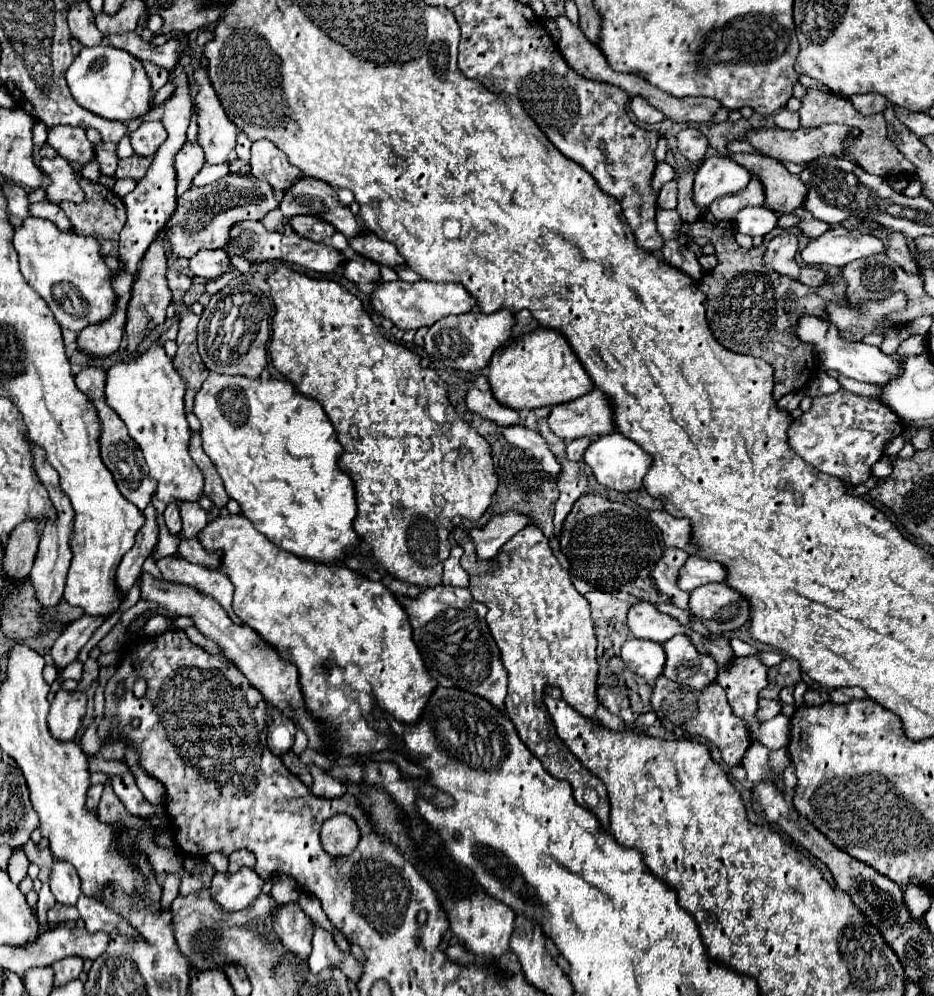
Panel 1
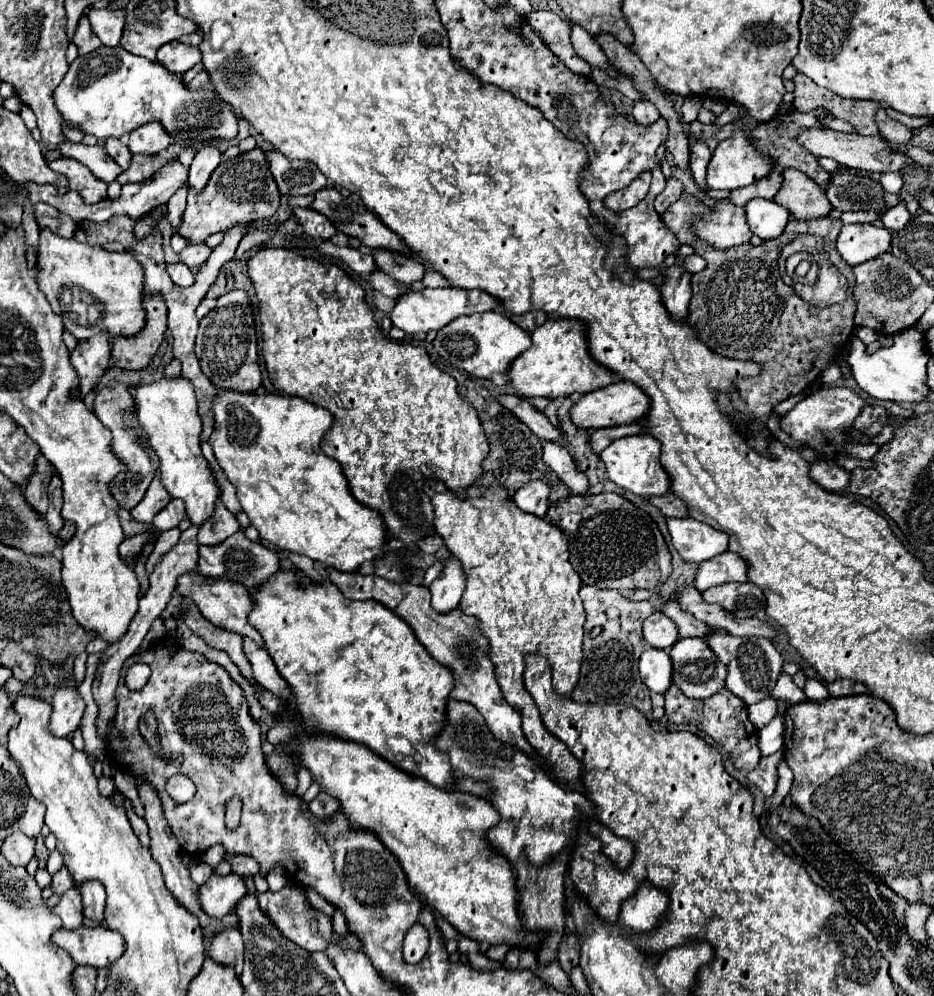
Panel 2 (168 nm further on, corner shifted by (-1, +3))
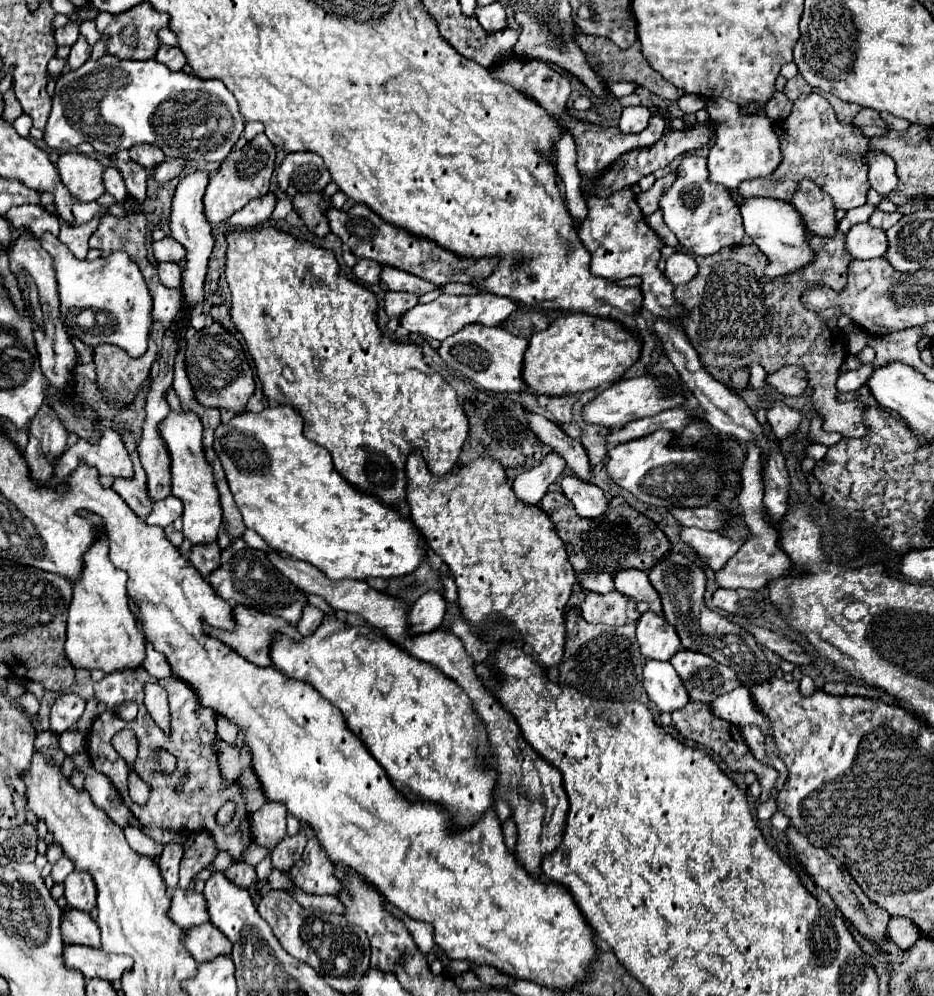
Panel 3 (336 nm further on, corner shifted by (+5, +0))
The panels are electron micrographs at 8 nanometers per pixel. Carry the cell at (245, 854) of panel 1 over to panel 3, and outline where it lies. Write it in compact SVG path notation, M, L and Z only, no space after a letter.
M233 862L233 864L225 870L225 876L227 876L233 884L237 884L237 886L241 886L241 888L249 888L251 884L257 882L255 868L249 866L249 864L245 864L245 862Z

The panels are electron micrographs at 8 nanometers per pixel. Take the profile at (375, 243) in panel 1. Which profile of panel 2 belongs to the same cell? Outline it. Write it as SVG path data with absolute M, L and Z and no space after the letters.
M385 249L373 251L373 255L375 255L377 267L381 271L387 271L387 275L391 275L399 283L411 285L411 283L423 279L423 273L425 273L423 263L419 263L415 259L407 259L399 253L391 253L391 251L385 251Z

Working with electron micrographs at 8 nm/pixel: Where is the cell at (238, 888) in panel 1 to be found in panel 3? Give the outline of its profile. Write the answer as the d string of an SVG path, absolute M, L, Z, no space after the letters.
M177 888L172 896L168 916L182 929L195 928L209 922L207 900L203 892L197 892L195 888Z

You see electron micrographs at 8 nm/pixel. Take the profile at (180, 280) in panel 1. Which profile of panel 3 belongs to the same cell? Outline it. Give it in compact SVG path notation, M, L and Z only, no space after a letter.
M161 262L157 266L159 270L159 280L167 288L179 288L181 286L181 266L175 262Z

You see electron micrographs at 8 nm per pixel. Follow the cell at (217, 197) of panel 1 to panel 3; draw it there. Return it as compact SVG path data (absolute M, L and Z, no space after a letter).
M265 134L255 136L241 150L233 150L229 158L223 160L221 168L215 174L211 174L211 180L203 198L207 222L211 226L217 226L227 218L231 218L235 212L239 212L247 202L265 196L271 188L273 172L275 172L275 148L271 146Z

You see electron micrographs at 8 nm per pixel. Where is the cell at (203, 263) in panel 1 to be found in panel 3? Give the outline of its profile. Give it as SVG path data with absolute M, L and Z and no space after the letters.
M167 236L161 242L153 244L153 254L159 262L183 262L187 252L175 238Z

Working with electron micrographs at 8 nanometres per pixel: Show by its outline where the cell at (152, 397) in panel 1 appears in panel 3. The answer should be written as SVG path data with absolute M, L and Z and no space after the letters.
M171 410L167 418L159 424L159 434L167 446L169 458L171 458L171 494L179 498L185 506L183 512L183 536L189 538L191 544L205 544L217 540L217 530L221 524L221 504L219 504L219 492L213 482L213 468L207 464L203 454L203 426L197 414L191 410Z

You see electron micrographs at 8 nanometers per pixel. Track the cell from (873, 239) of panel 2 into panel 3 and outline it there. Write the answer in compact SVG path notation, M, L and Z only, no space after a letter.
M855 224L845 234L845 250L851 256L851 260L879 258L887 250L885 230L873 228L869 224Z

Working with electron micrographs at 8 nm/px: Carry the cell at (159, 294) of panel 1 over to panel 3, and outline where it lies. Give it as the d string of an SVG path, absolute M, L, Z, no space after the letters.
M149 336L149 348L141 358L131 358L131 356L125 354L125 350L115 350L115 346L109 346L109 344L97 346L93 350L93 358L95 358L93 362L97 366L97 384L101 386L103 394L107 394L109 400L119 402L119 404L131 404L133 398L135 398L137 388L149 376L149 370L151 370L151 364L153 364L155 356L157 356L157 346L155 346L151 336Z

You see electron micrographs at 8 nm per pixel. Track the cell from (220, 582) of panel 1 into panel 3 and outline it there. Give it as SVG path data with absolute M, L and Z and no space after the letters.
M241 604L233 606L233 622L235 622L233 630L219 630L207 624L205 632L215 634L235 650L241 650L241 654L257 666L271 666L269 646L275 632L283 632L291 638L301 640L301 634L297 632L297 628L287 624L283 618L269 616Z

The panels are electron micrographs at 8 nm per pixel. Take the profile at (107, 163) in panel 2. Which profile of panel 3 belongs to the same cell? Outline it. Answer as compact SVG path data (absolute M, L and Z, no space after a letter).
M113 166L105 168L105 172L103 172L103 184L105 184L105 190L115 196L115 200L125 200L127 198L125 182L123 182L123 178L121 178L117 168L113 168Z

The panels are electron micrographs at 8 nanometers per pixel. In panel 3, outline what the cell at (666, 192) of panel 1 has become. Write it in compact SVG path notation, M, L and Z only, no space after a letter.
M671 174L669 176L663 176L647 192L639 194L637 202L641 204L641 210L643 210L645 216L651 216L659 208L659 198L665 194L665 190L671 188L673 182L675 182L675 176L671 176Z

